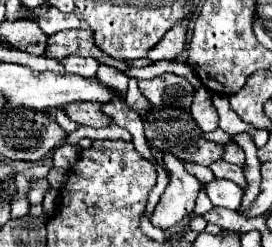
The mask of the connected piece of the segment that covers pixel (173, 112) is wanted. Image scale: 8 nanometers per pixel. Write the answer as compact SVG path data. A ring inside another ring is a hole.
M156 108L156 110L152 110L148 114L146 122L144 122L144 134L162 152L172 150L176 154L176 158L180 158L180 160L210 166L214 160L222 158L222 148L218 144L202 138L202 130L196 126L194 118L186 110L176 110L176 108Z

